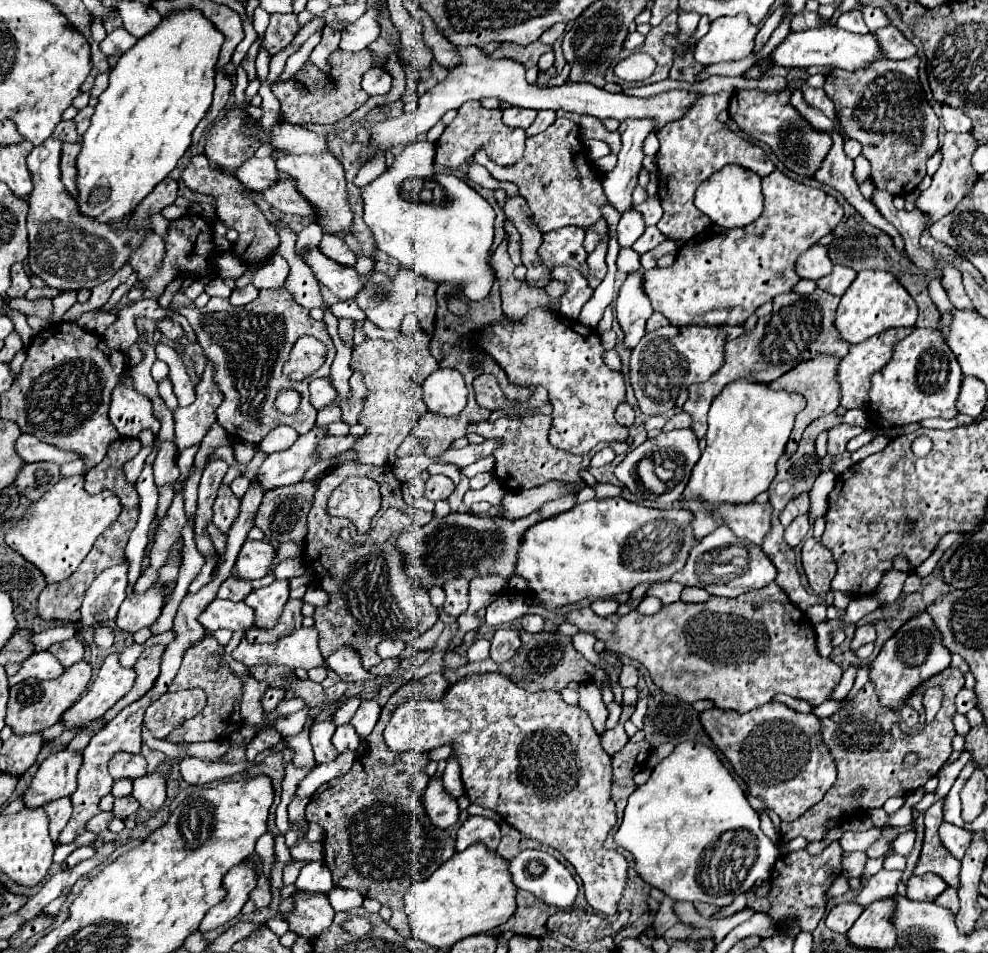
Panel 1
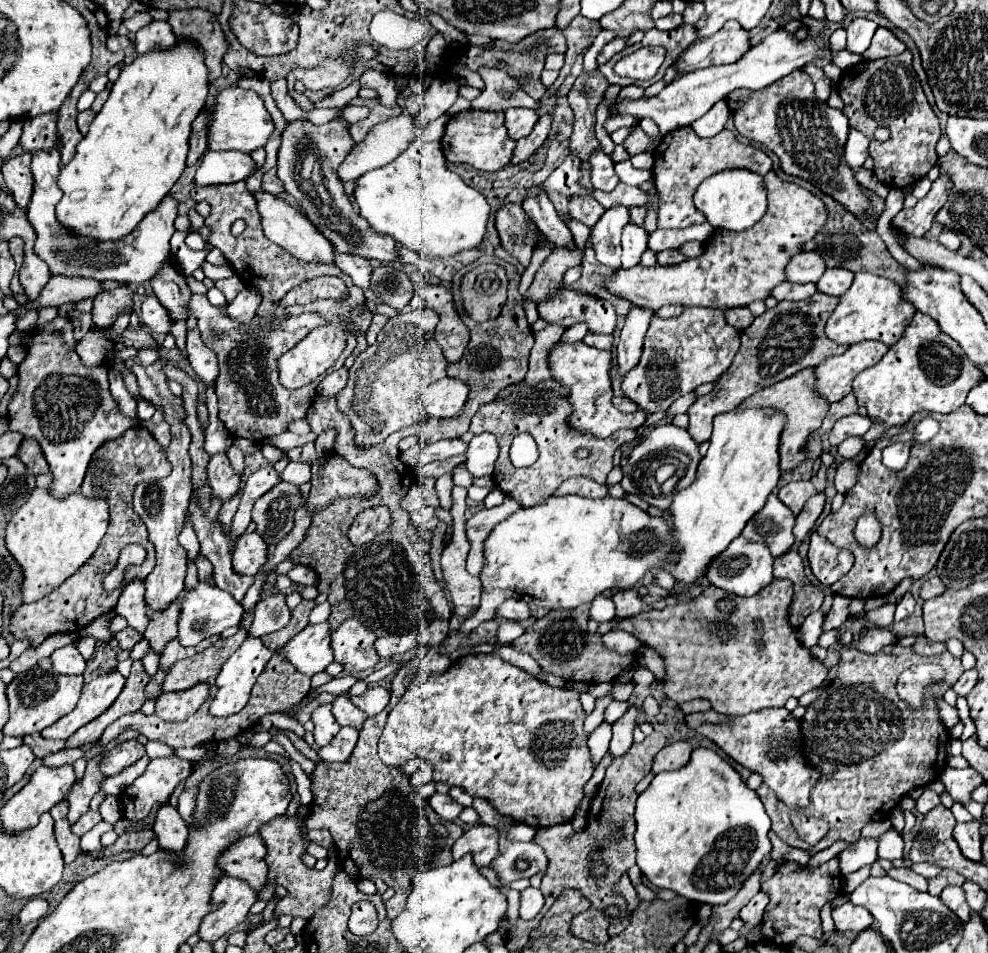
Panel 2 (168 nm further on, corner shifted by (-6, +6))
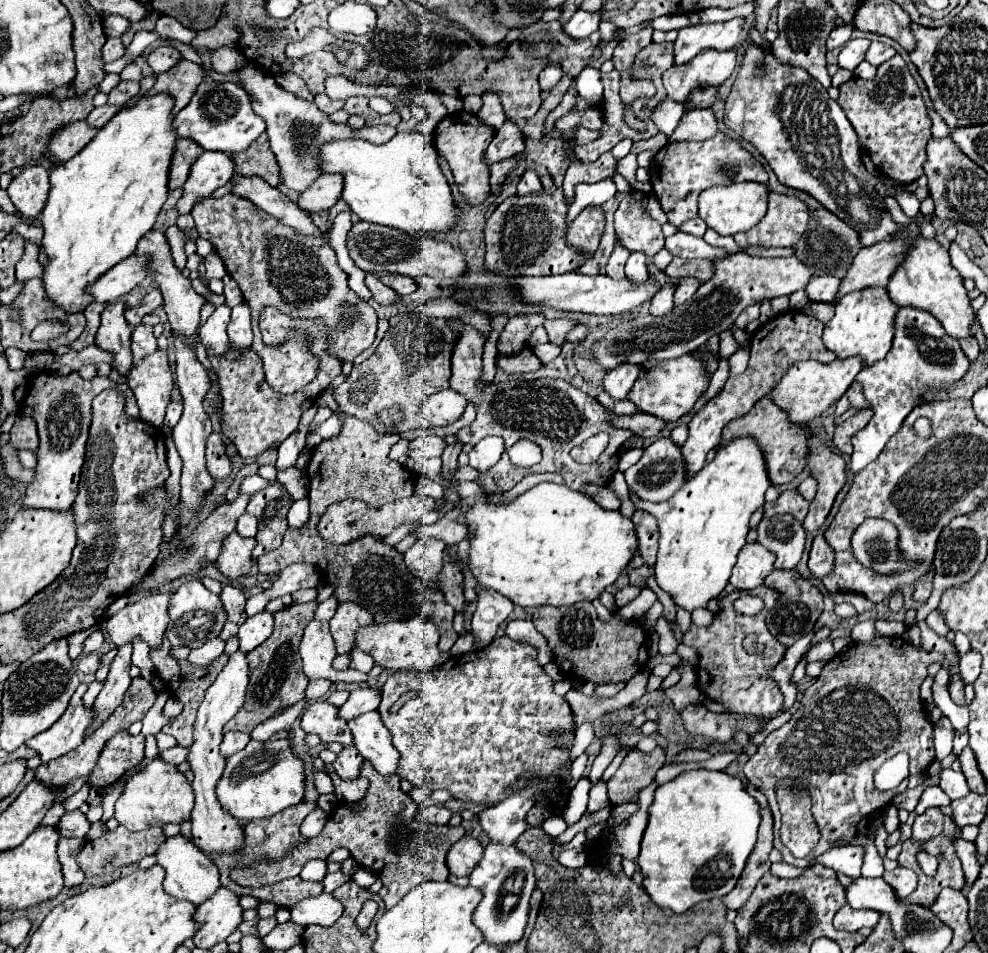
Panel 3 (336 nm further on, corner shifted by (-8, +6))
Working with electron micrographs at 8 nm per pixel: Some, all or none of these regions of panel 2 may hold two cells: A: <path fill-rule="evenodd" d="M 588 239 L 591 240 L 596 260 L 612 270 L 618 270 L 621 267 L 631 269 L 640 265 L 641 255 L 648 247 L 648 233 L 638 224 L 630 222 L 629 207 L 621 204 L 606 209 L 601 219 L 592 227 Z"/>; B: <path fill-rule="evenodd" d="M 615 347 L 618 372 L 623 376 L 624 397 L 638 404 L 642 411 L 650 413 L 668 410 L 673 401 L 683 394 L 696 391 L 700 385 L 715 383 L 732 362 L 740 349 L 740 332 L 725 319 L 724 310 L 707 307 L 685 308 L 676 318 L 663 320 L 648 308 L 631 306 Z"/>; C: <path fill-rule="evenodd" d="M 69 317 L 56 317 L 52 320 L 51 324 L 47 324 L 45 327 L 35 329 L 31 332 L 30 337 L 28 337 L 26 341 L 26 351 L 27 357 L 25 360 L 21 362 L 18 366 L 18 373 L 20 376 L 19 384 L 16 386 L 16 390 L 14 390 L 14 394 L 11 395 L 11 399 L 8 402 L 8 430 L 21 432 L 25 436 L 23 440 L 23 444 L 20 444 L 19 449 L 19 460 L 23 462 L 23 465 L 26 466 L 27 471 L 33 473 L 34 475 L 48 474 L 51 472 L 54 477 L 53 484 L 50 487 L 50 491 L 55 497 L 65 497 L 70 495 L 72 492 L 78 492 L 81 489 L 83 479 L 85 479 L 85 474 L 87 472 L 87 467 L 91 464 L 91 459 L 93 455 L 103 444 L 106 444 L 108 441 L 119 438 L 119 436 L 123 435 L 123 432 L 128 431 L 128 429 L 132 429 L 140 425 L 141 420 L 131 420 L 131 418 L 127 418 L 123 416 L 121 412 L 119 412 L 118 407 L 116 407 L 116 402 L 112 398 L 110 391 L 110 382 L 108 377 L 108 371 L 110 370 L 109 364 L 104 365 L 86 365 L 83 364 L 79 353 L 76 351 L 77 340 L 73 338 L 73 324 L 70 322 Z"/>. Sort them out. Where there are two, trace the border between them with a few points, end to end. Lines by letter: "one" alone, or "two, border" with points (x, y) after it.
A: two, border (629, 220), (621, 229), (619, 239), (621, 246), (619, 258), (622, 266)
B: two, border (654, 314), (646, 330), (638, 361), (623, 376)
C: two, border (25, 437), (30, 436), (38, 443), (50, 471)

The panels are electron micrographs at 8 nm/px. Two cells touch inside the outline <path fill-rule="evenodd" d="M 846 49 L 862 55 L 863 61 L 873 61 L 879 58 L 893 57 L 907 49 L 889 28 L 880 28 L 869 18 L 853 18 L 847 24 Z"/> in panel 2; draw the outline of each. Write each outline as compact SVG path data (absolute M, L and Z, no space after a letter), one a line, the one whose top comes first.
M853 18L847 24L846 49L855 54L862 55L871 45L878 25L869 18Z
M878 27L871 45L863 52L863 61L873 61L879 58L893 57L905 52L907 46L889 28Z

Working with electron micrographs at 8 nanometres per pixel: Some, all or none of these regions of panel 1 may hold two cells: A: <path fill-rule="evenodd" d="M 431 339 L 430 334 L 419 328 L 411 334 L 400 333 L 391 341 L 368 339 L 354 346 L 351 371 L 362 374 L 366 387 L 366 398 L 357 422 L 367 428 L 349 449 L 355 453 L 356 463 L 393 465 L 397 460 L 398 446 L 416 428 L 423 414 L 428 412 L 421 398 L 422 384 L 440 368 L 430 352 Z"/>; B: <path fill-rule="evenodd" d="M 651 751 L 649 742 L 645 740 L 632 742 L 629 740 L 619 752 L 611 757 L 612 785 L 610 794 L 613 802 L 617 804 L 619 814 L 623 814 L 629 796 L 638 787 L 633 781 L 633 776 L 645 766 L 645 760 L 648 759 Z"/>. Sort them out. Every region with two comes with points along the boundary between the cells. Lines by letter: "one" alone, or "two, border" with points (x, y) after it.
A: one
B: one

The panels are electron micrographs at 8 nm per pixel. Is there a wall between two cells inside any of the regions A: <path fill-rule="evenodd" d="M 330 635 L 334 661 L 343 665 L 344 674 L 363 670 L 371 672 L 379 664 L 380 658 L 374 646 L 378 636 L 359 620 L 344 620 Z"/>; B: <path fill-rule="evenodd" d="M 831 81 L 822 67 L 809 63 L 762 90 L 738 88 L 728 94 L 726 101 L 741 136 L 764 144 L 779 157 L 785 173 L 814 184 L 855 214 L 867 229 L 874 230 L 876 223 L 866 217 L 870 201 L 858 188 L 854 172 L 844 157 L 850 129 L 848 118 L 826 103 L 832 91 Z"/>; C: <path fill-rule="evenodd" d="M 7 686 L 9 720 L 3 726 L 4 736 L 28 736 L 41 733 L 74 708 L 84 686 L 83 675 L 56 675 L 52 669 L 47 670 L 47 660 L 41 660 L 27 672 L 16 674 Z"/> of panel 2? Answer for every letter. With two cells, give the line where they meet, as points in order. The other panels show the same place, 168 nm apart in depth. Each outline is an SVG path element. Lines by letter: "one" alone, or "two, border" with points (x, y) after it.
A: one
B: two, border (802, 68), (811, 80), (814, 94), (825, 102)
C: one

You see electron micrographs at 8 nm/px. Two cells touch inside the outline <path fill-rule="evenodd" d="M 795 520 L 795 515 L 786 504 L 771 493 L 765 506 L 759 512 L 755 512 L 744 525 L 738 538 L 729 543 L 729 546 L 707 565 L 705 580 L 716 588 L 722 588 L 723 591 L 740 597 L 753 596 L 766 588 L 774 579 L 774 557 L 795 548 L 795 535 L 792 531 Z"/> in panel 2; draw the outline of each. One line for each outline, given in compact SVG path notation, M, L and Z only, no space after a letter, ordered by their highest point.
M771 493L765 506L744 525L740 536L751 542L766 544L771 555L777 557L795 548L792 531L795 520L786 504Z
M739 535L712 559L710 565L707 565L704 577L710 585L722 588L730 594L740 597L753 596L774 579L774 557L766 544L751 542Z

